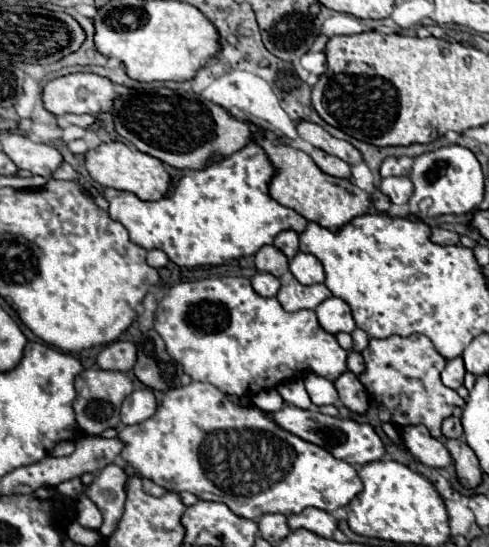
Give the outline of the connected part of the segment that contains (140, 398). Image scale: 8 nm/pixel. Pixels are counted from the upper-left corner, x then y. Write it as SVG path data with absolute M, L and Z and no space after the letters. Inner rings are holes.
M137 389L133 391L121 407L121 423L125 425L135 425L135 423L143 423L147 417L151 417L157 409L157 401L153 391L145 389Z

